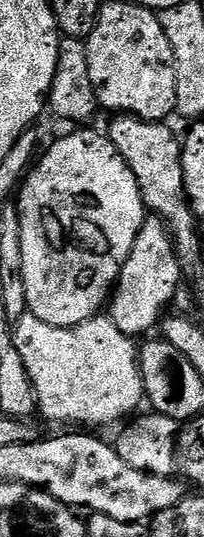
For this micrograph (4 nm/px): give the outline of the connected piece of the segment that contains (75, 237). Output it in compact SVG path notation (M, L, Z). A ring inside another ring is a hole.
M72 130L69 136L64 136L61 140L54 141L53 144L49 146L48 153L46 153L44 157L41 155L39 159L35 161L34 167L25 175L18 189L18 197L20 196L20 204L18 203L18 211L20 214L20 241L22 242L22 270L20 273L26 286L28 312L42 322L46 322L50 326L58 326L59 328L73 328L82 322L92 319L94 316L101 315L103 308L100 307L102 307L103 304L105 307L105 305L109 303L116 280L120 276L122 266L126 262L126 258L138 238L140 227L144 225L146 219L144 199L138 190L138 182L134 178L130 166L126 166L122 154L118 154L118 150L112 145L111 140L108 139L103 131L80 131L84 130Z

